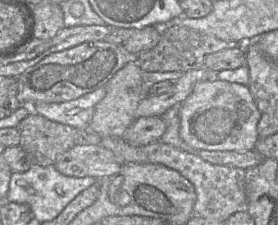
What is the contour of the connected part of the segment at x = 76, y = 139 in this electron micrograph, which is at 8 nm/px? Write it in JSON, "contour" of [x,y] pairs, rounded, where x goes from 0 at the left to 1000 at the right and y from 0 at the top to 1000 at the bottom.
{"contour":[[[129,502],[86,524],[61,573],[76,604],[72,649],[97,680],[115,733],[194,738],[227,680],[291,631],[288,578],[180,538]]]}

